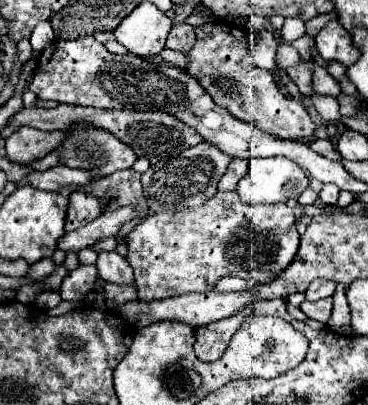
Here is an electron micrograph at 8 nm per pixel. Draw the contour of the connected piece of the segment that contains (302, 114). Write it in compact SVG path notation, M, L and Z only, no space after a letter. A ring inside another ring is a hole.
M216 20L216 26L198 26L196 36L198 40L194 48L190 54L186 54L190 58L188 72L204 86L216 104L224 106L232 116L250 122L268 134L278 134L278 138L298 142L310 140L316 126L312 124L306 108L300 102L282 96L274 82L274 76L266 70L256 68L250 56L246 58L246 36L242 32L242 26L236 26L228 20Z

